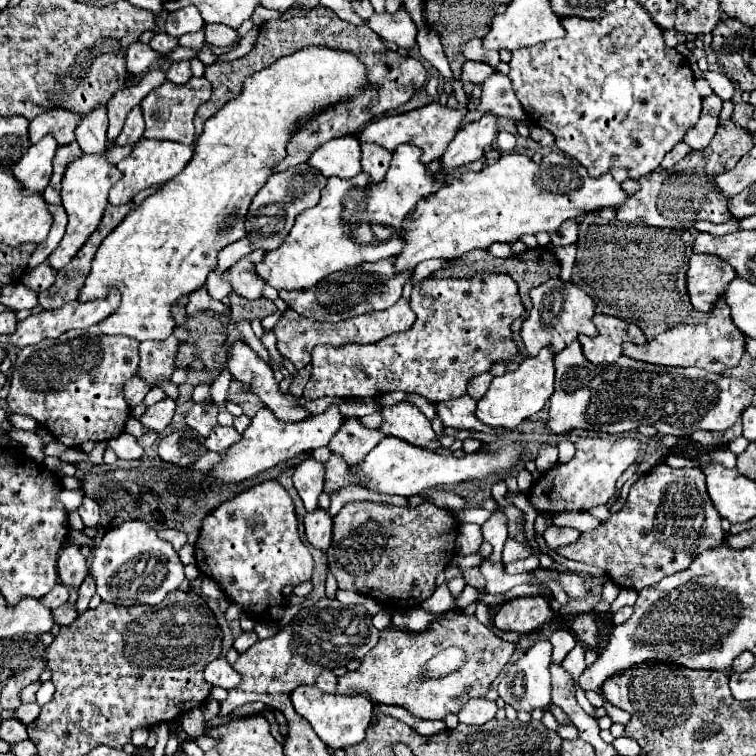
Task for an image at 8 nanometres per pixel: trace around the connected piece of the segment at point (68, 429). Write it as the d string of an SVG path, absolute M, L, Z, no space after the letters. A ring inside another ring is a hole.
M98 325L86 329L72 329L58 339L44 339L36 347L24 347L12 367L8 405L12 413L32 415L44 429L68 447L80 447L84 441L108 441L124 433L130 407L124 401L122 387L136 375L138 369L138 341L124 335L104 335Z

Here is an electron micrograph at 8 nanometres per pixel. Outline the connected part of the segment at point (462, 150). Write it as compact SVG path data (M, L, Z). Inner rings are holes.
M484 113L478 121L462 127L452 143L448 145L444 153L442 171L450 171L456 167L462 167L466 163L472 163L476 159L482 159L484 147L492 145L492 141L498 135L498 117L492 113Z

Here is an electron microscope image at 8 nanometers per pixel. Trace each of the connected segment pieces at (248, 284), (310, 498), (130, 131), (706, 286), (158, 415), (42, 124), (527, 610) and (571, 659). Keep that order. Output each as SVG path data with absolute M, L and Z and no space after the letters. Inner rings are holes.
M262 249L254 250L250 255L240 259L232 269L228 269L226 273L226 279L232 283L232 289L246 297L246 299L258 299L262 295L262 289L264 289L264 279L260 279L260 275L257 275L254 269L256 263L261 262L264 259L265 251Z
M308 457L294 469L292 479L306 511L318 509L318 495L324 491L324 463Z
M134 107L128 113L124 129L116 141L118 141L118 145L130 145L130 143L136 143L138 139L142 139L142 133L144 133L144 115L142 115L140 107Z
M694 253L688 265L688 293L692 305L696 311L708 313L720 297L720 291L736 277L736 271L722 259L716 259L716 255Z
M166 397L166 399L158 401L156 405L148 407L148 409L144 411L144 415L140 417L140 423L142 423L144 427L152 427L154 431L162 433L162 431L166 429L166 425L172 421L174 411L176 411L176 403L174 403L174 399Z
M48 109L30 121L30 141L38 143L44 135L52 133L58 145L74 141L74 129L80 123L80 115L64 109Z
M542 595L518 597L502 603L500 611L494 617L494 625L500 631L516 631L516 633L532 633L540 629L542 623L550 623L554 619L554 611L550 603Z
M576 643L576 647L564 657L562 665L564 669L574 677L574 681L578 679L578 675L584 671L586 663L584 663L584 653L586 653L586 645L584 643Z

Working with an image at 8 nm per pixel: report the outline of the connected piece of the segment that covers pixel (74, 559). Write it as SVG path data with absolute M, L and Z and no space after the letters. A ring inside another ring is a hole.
M66 543L58 555L58 577L66 587L80 587L86 577L86 559L80 551L80 545Z

